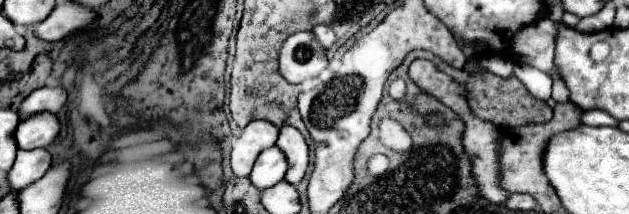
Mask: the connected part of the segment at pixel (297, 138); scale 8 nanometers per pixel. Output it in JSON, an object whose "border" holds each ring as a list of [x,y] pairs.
{"border":[[[283,125],[279,129],[279,139],[277,139],[277,147],[283,149],[287,161],[289,161],[289,169],[285,175],[285,181],[297,185],[309,165],[309,147],[303,139],[303,135],[291,127],[291,125]]]}

